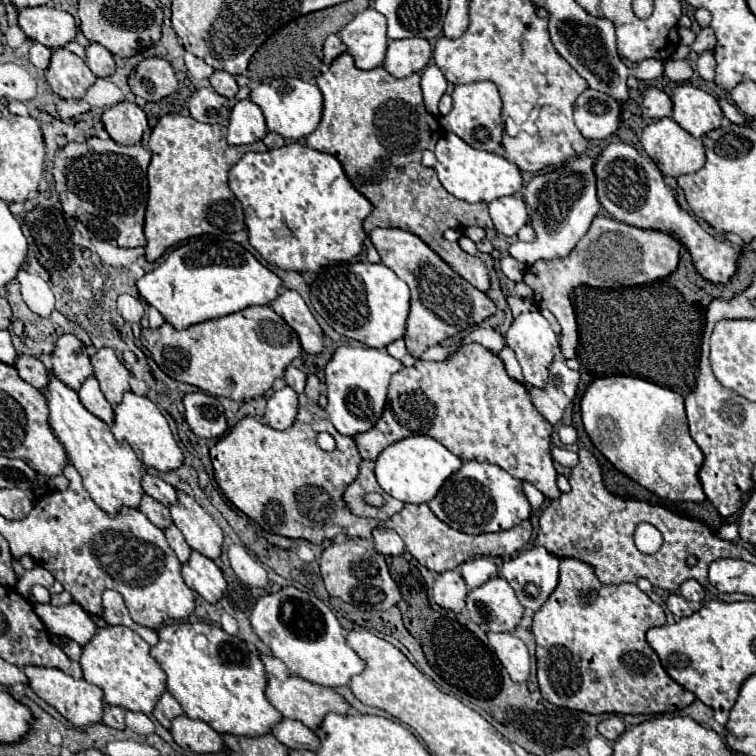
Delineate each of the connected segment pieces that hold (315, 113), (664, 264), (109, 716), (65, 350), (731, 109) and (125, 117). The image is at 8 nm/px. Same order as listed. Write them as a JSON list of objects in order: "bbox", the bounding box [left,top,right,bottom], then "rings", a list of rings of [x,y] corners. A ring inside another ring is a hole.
[{"bbox":[250,78,322,140],"rings":[[[278,78],[268,84],[260,84],[250,92],[250,100],[260,106],[270,132],[282,134],[286,140],[300,140],[312,134],[322,116],[322,92],[318,86],[308,84],[300,78]]]},{"bbox":[524,216,680,358],"rings":[[[596,216],[590,230],[578,240],[568,256],[554,260],[538,260],[528,266],[524,282],[534,290],[534,302],[538,308],[548,308],[562,326],[560,348],[564,358],[576,358],[578,346],[578,324],[572,310],[572,290],[576,286],[594,288],[622,288],[648,284],[670,276],[680,258],[680,242],[672,236],[656,230],[642,230],[618,222],[608,216]]]},{"bbox":[102,704,126,730],"rings":[[[106,704],[106,706],[104,706],[102,724],[110,726],[110,728],[116,728],[116,730],[124,730],[124,728],[126,728],[126,724],[124,724],[124,714],[126,714],[126,710],[124,710],[124,708]]]},{"bbox":[52,334,92,390],"rings":[[[62,334],[58,338],[52,352],[52,362],[52,372],[74,390],[78,390],[78,386],[82,386],[82,382],[92,374],[86,348],[74,334]]]},{"bbox":[718,98,746,124],"rings":[[[722,98],[722,100],[718,100],[718,104],[720,104],[720,108],[722,108],[724,116],[726,116],[730,122],[734,122],[734,124],[744,124],[744,122],[746,122],[746,120],[744,120],[744,116],[738,112],[738,108],[736,108],[736,106],[732,106],[730,102],[726,102],[724,98]]]},{"bbox":[102,102,149,144],"rings":[[[120,102],[112,108],[106,108],[102,122],[110,138],[118,144],[138,144],[144,130],[149,128],[144,110],[134,102]]]}]

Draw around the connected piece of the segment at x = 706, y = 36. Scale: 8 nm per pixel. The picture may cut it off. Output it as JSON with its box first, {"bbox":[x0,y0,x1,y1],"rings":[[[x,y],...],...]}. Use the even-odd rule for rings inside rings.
{"bbox":[692,26,716,54],"rings":[[[706,26],[706,28],[700,30],[696,42],[692,44],[692,50],[700,54],[700,52],[704,52],[704,50],[712,50],[714,46],[716,46],[716,34],[714,34],[714,30],[712,30],[710,26]]]}

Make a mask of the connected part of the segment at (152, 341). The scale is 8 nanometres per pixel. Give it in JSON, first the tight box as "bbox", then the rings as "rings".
{"bbox":[140,306,302,402],"rings":[[[248,306],[240,312],[194,324],[186,330],[176,330],[170,324],[162,324],[158,330],[146,328],[142,330],[140,342],[150,350],[154,362],[166,376],[184,384],[192,384],[208,394],[226,396],[238,402],[264,396],[264,392],[272,386],[272,382],[284,374],[286,366],[302,354],[302,344],[298,340],[298,334],[270,306]]]}

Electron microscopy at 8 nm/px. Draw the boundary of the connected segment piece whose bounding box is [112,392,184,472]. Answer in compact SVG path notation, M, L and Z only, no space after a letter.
M126 392L122 402L114 408L114 424L112 424L112 434L120 440L126 440L132 450L136 452L136 456L146 464L152 466L156 470L174 470L178 466L182 466L182 450L178 448L170 426L166 422L166 418L160 414L158 406L152 404L146 396L138 396L134 392Z

